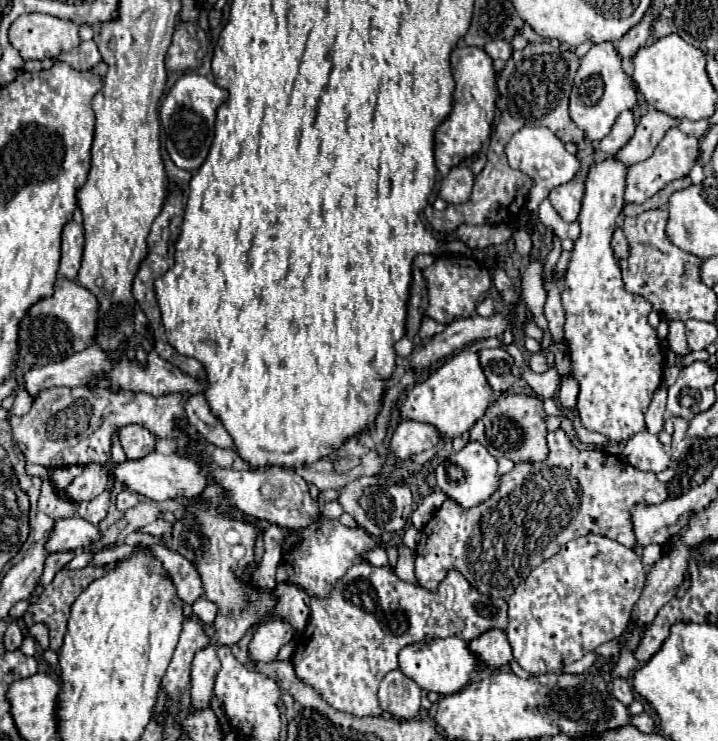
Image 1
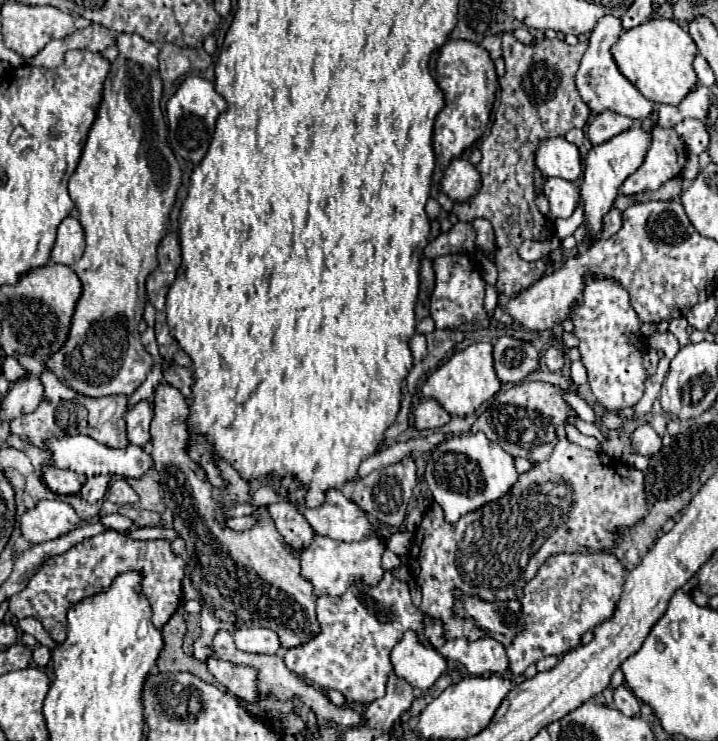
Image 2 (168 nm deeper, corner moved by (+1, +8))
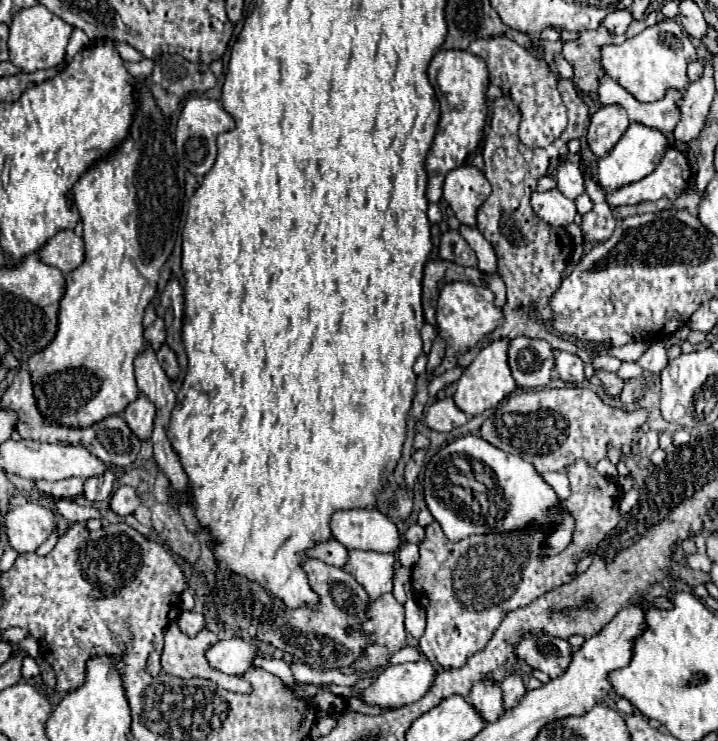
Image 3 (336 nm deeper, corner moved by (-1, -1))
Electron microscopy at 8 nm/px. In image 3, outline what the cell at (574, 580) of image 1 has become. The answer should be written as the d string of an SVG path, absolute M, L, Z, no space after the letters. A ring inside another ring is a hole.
M516 669L504 677L500 687L502 687L502 697L504 697L504 709L510 709L524 695L524 675Z

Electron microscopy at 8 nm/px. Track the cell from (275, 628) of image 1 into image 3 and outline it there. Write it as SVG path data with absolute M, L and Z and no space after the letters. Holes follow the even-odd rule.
M226 637L206 653L210 665L228 675L242 675L254 665L254 657L258 655L258 647L252 641L244 641L240 637Z

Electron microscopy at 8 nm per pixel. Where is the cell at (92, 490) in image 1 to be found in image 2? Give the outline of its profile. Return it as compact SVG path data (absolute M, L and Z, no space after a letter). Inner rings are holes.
M44 468L42 480L46 482L46 486L54 492L54 494L78 494L82 488L82 482L86 480L86 476L74 474L72 470L54 470Z

